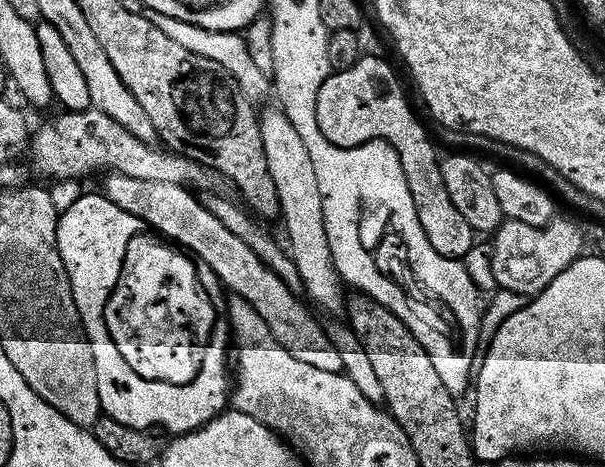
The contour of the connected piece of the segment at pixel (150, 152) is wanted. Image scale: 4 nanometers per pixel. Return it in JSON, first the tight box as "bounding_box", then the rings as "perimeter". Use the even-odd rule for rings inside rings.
{"bounding_box":[30,109,206,185],"perimeter":[[[89,109],[86,111],[68,111],[67,113],[60,113],[53,123],[48,123],[45,127],[35,128],[34,134],[30,139],[30,155],[32,151],[32,167],[40,175],[45,175],[46,178],[50,179],[49,181],[57,181],[61,179],[74,179],[74,180],[83,180],[83,175],[92,175],[95,171],[100,171],[99,173],[107,172],[111,169],[117,175],[125,175],[126,177],[134,177],[138,181],[166,181],[167,183],[178,183],[181,185],[192,185],[192,182],[200,183],[206,176],[205,168],[202,167],[199,163],[193,162],[190,159],[184,158],[183,155],[177,155],[171,150],[163,149],[164,151],[159,151],[158,148],[152,147],[156,145],[149,145],[145,140],[134,137],[134,133],[130,133],[130,129],[126,129],[122,125],[118,125],[118,121],[114,121],[114,117],[106,117],[106,113],[95,109]]]}

